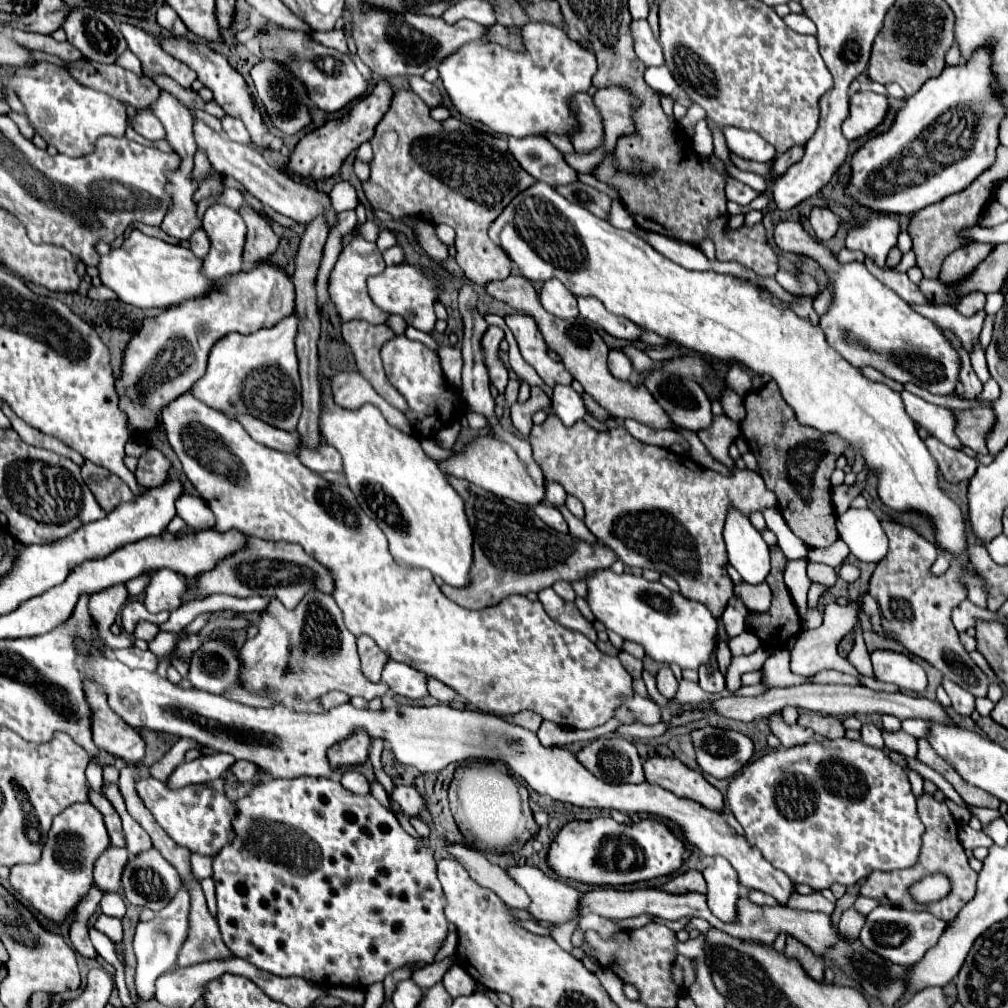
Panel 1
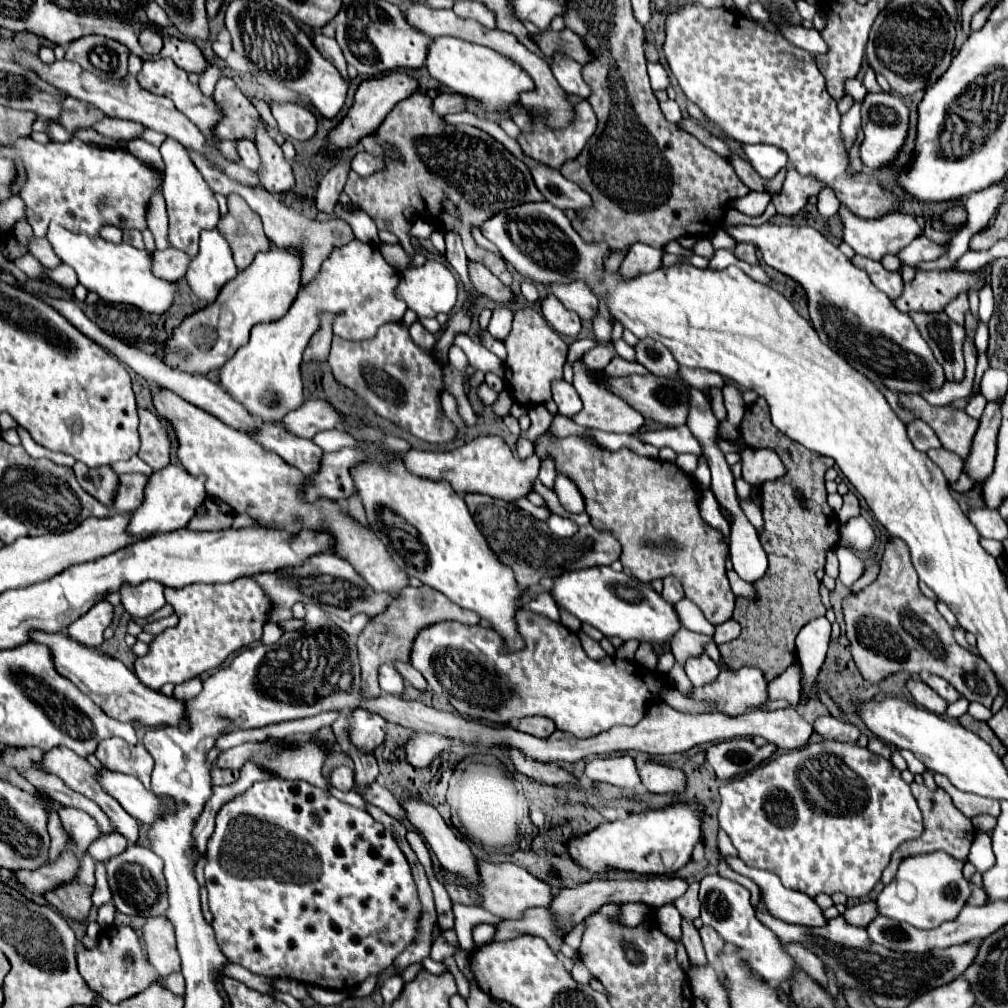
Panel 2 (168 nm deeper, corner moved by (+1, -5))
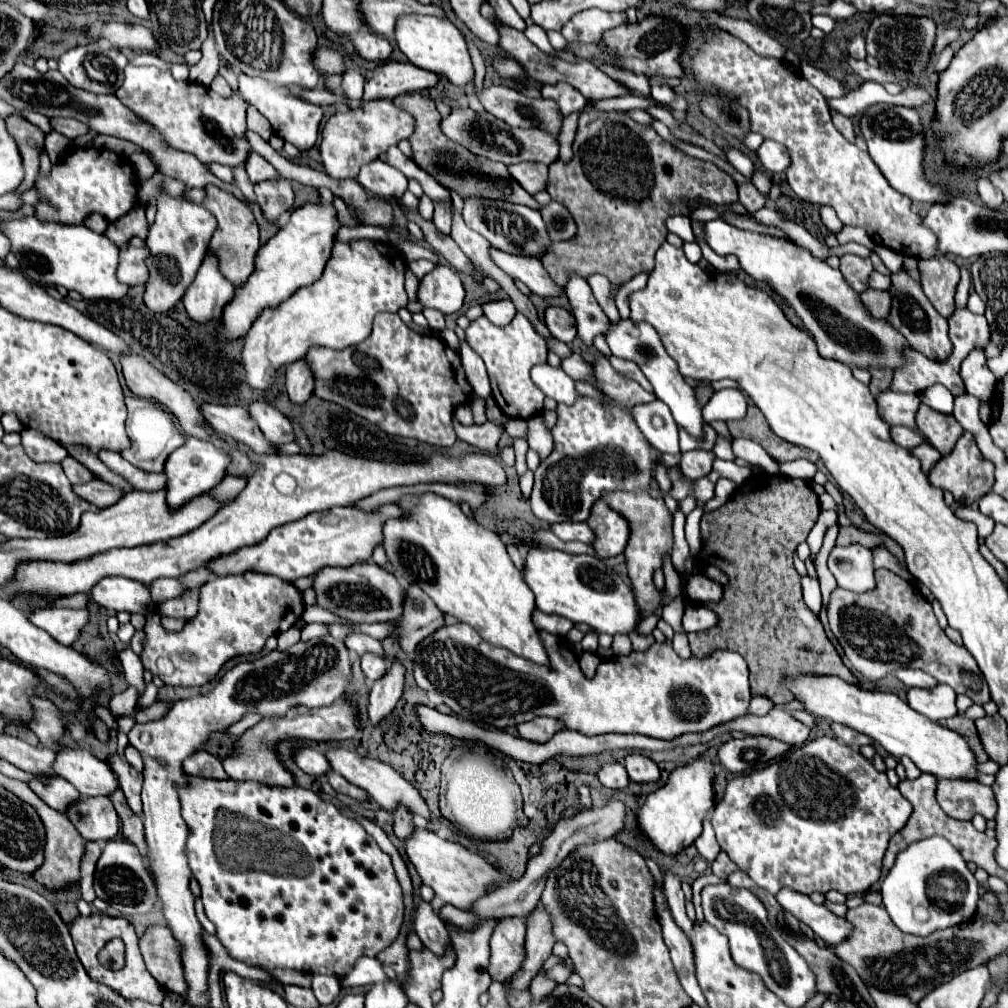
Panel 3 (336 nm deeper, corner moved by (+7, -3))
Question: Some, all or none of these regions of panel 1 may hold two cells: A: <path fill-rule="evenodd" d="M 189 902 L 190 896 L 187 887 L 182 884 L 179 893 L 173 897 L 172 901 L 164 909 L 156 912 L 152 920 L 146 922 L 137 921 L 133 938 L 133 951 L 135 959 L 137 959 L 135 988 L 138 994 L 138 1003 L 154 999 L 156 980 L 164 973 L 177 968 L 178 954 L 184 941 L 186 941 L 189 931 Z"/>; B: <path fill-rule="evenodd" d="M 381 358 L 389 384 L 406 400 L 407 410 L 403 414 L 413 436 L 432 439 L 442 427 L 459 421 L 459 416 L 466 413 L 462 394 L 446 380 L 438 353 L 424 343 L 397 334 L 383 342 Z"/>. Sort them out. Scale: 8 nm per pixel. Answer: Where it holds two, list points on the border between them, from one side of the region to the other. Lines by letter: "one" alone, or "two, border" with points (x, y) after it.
A: one
B: one

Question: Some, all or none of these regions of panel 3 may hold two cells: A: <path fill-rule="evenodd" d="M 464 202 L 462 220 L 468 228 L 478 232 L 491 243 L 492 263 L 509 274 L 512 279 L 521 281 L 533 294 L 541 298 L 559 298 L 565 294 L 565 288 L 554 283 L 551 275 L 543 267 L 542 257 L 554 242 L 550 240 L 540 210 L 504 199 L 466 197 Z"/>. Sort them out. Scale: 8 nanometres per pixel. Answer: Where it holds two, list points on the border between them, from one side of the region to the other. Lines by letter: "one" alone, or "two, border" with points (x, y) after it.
A: two, border (492, 248), (501, 249), (515, 255), (534, 257), (541, 261)

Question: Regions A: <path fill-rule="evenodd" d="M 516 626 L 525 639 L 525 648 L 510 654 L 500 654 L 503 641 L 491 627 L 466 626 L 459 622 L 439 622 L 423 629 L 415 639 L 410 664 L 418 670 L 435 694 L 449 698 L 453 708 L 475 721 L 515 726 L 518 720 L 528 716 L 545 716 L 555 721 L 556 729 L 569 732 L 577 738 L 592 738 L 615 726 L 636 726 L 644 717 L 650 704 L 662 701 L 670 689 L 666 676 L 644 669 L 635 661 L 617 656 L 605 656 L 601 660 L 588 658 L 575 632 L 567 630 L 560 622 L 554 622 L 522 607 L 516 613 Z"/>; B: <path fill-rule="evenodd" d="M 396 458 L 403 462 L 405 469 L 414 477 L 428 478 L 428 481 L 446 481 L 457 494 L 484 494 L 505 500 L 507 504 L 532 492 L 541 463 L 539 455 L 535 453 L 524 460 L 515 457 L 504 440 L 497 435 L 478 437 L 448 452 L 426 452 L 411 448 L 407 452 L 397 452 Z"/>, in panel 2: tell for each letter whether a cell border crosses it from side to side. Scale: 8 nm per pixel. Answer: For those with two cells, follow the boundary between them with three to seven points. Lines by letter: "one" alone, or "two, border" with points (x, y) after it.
A: one
B: one

